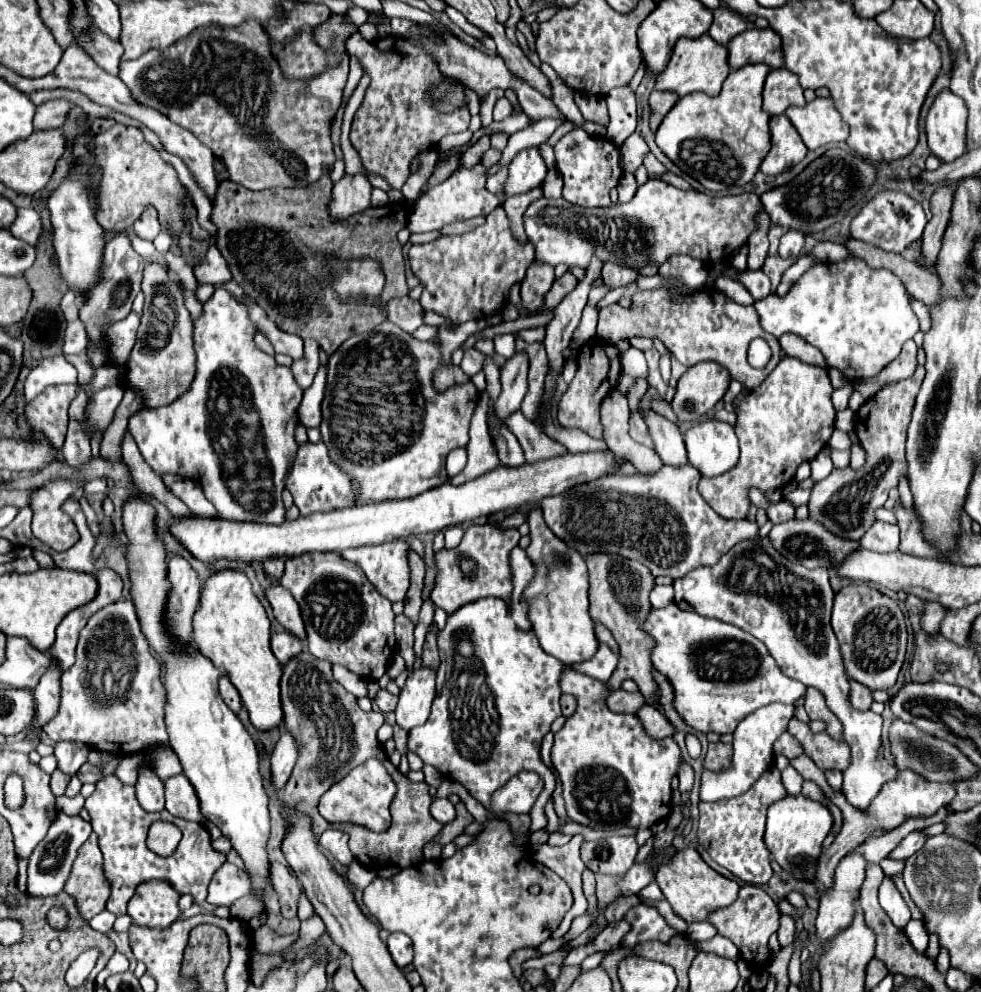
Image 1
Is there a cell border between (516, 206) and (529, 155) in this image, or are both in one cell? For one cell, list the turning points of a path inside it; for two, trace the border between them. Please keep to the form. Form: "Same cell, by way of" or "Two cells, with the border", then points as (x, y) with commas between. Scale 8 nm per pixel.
Two cells, with the border (504, 201), (507, 201), (509, 198), (512, 198), (513, 196), (529, 193), (531, 190), (534, 190), (535, 188), (538, 188), (541, 185)

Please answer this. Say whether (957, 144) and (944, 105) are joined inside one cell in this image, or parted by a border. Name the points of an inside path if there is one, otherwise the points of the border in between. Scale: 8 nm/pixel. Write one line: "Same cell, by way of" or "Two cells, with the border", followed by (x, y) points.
Same cell, by way of (941, 119)

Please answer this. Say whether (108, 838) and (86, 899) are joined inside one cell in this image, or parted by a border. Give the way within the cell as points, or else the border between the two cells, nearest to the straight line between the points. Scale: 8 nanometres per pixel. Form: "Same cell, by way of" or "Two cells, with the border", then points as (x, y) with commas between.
Two cells, with the border (92, 833), (96, 833), (98, 836), (98, 845), (103, 857), (102, 871), (111, 887), (106, 909)

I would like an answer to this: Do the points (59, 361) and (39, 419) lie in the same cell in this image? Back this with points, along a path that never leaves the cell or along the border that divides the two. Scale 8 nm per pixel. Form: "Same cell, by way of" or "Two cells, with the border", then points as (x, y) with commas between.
Two cells, with the border (26, 404), (32, 402), (41, 392), (43, 392), (43, 390), (45, 390), (45, 388), (48, 388), (49, 386), (77, 383)

